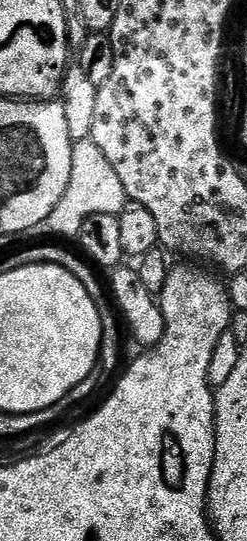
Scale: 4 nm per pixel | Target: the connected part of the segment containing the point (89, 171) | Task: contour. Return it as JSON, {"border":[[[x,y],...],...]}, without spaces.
{"border":[[[90,137],[81,139],[73,146],[73,169],[69,177],[69,185],[65,189],[61,201],[57,201],[53,213],[49,213],[45,227],[55,235],[75,237],[78,236],[81,225],[85,225],[88,215],[109,213],[119,216],[121,209],[125,209],[128,202],[125,185],[121,185],[116,171],[113,170],[113,165],[109,165],[105,153],[101,153],[101,149],[97,149],[97,145]]]}

